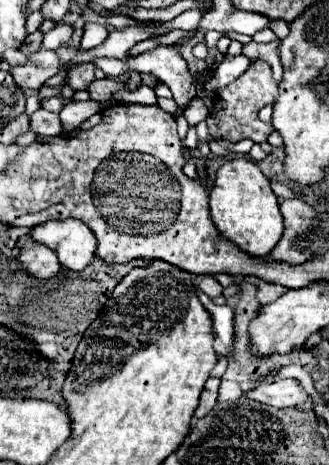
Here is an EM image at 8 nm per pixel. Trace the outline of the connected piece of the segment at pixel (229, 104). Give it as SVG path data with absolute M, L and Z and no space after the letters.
M252 62L248 66L248 70L234 82L226 84L224 88L218 88L216 94L218 98L224 102L224 106L214 112L208 114L206 124L208 124L208 132L212 138L216 140L228 140L228 142L240 142L242 138L250 138L254 142L266 142L266 138L272 134L274 126L266 124L258 118L258 112L274 102L274 96L278 92L278 82L272 78L272 68L268 62Z

